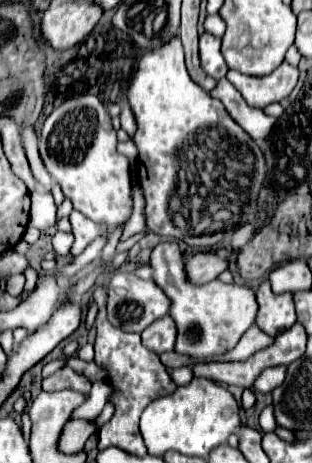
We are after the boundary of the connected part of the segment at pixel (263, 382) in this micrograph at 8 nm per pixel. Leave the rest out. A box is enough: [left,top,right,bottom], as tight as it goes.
[253,366,287,394]

